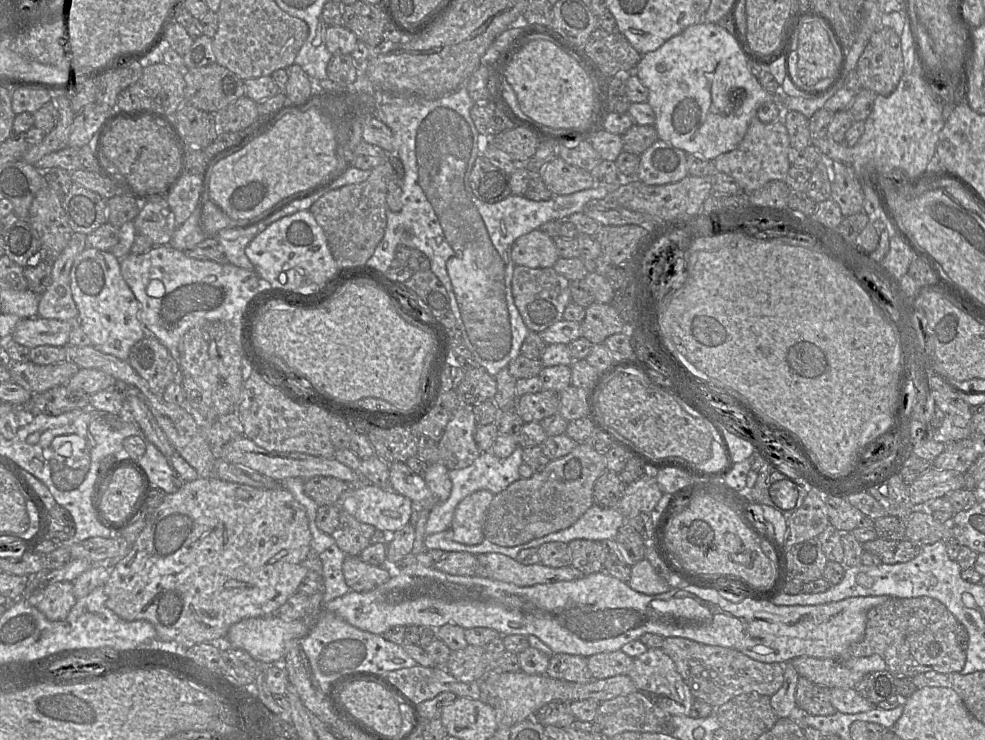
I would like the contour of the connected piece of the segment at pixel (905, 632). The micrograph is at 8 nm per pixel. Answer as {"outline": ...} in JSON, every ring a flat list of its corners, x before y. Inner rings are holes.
{"outline":[[921,596,888,599,867,613,864,639,848,649,848,658,878,654,894,676,912,678,935,671,941,674,960,672,966,652,957,641,958,621,939,600]]}

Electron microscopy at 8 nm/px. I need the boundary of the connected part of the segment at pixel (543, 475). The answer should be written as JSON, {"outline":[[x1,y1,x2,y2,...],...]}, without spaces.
{"outline":[[579,442,567,455,550,460,543,470,535,471,530,478,518,479,499,494,479,490,468,495,454,512,451,525,454,540,466,545,477,545,487,538,499,546,511,547,569,528,594,504,594,484,607,470,605,456,587,443]]}

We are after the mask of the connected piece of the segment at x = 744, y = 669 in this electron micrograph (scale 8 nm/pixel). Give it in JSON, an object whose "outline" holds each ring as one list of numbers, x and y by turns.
{"outline":[[676,637,664,638,660,648,674,662,678,673,689,687,693,700,702,700,712,708,718,708,742,694,757,693,771,697,783,684,783,664,760,662,735,649,698,645]]}

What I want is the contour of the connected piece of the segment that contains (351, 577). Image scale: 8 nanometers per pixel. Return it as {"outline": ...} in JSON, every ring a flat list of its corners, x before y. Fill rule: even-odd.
{"outline":[[346,555,343,574,350,590,367,592,387,582,393,574,393,569,387,560,383,566,372,566,358,556]]}

